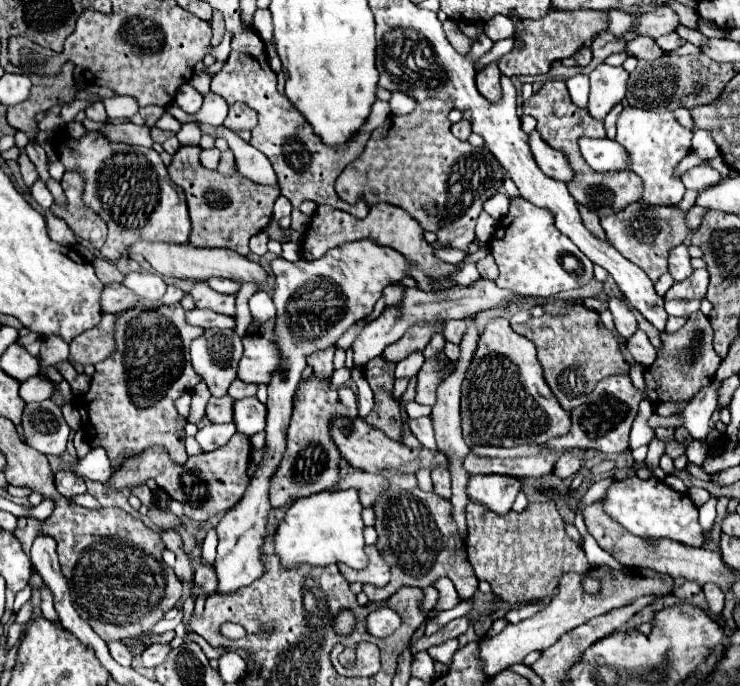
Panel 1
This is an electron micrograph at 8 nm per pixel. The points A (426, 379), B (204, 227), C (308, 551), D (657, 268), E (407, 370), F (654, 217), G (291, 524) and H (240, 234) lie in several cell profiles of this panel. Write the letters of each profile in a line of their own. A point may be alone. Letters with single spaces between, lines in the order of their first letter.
A
B H
C G
D F
E

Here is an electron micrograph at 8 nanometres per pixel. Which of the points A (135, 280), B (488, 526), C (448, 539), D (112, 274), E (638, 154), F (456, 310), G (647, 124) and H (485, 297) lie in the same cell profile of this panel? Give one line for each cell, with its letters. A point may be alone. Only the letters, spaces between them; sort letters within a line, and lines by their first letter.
A
B
C
D
E G
F H

